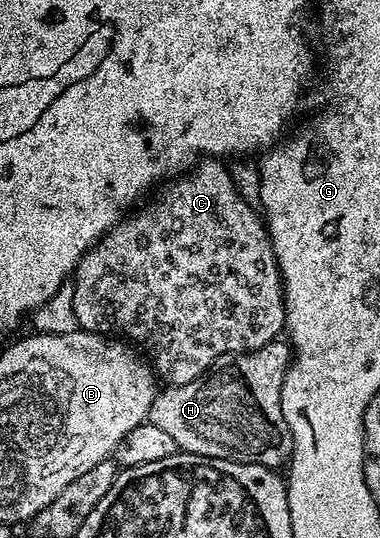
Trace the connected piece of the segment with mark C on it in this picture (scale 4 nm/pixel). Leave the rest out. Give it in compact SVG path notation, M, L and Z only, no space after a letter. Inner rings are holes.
M206 156L193 167L192 172L175 177L169 183L171 186L155 202L147 201L141 208L135 209L133 213L107 230L106 235L78 261L78 267L72 275L75 288L73 307L79 327L90 334L118 335L129 340L135 347L145 351L157 377L171 386L188 384L196 380L201 374L205 374L220 356L247 354L250 350L260 349L264 344L275 341L283 333L286 325L286 301L282 295L282 277L278 271L278 261L274 255L270 233L266 231L259 211L244 204L240 192L236 192L236 184L227 165L220 162L223 161L217 157Z

